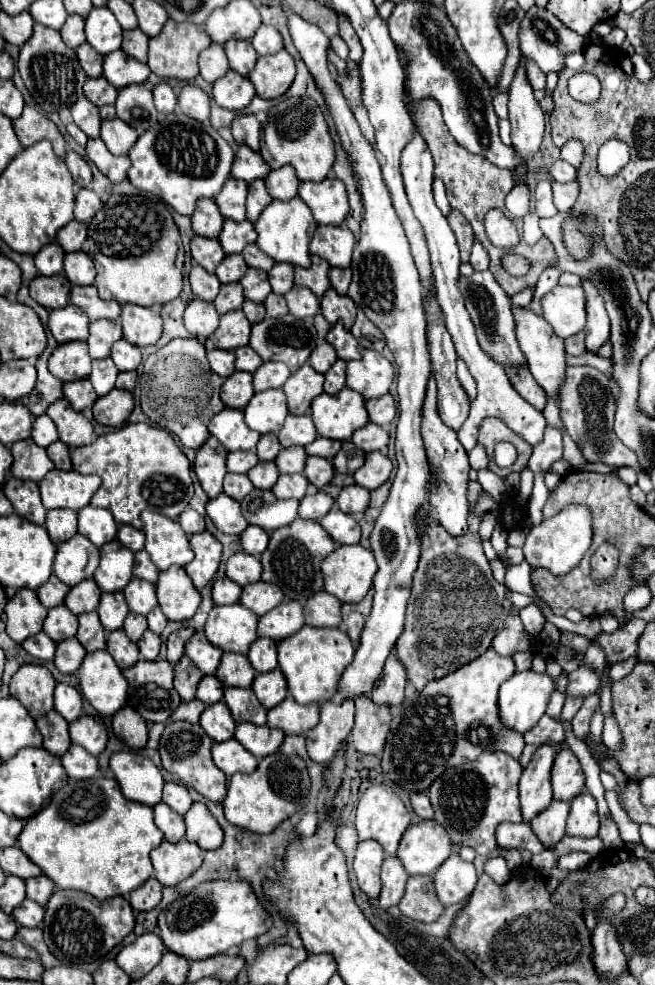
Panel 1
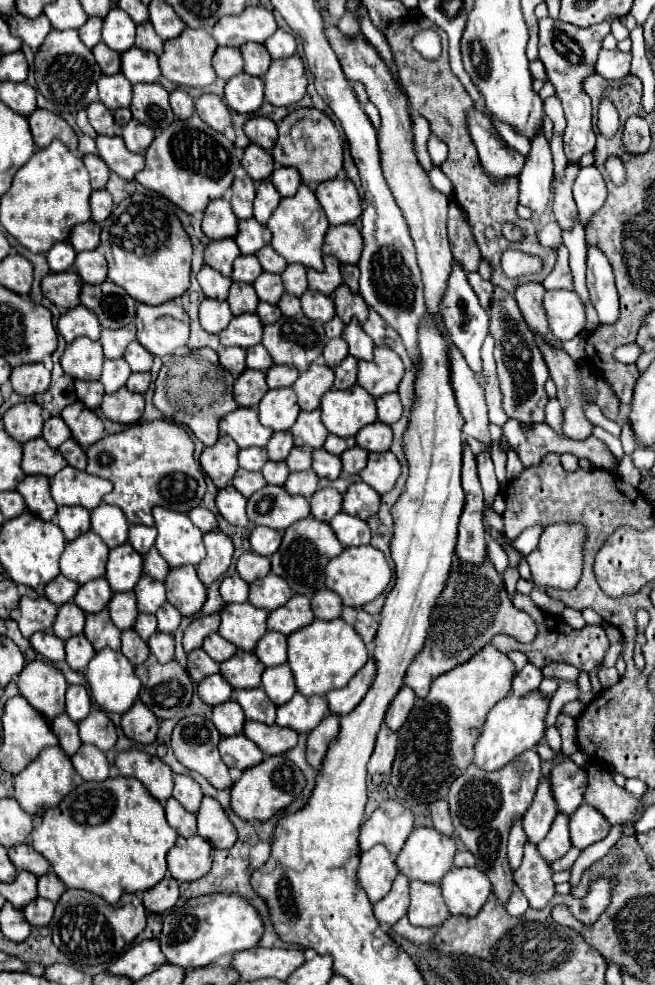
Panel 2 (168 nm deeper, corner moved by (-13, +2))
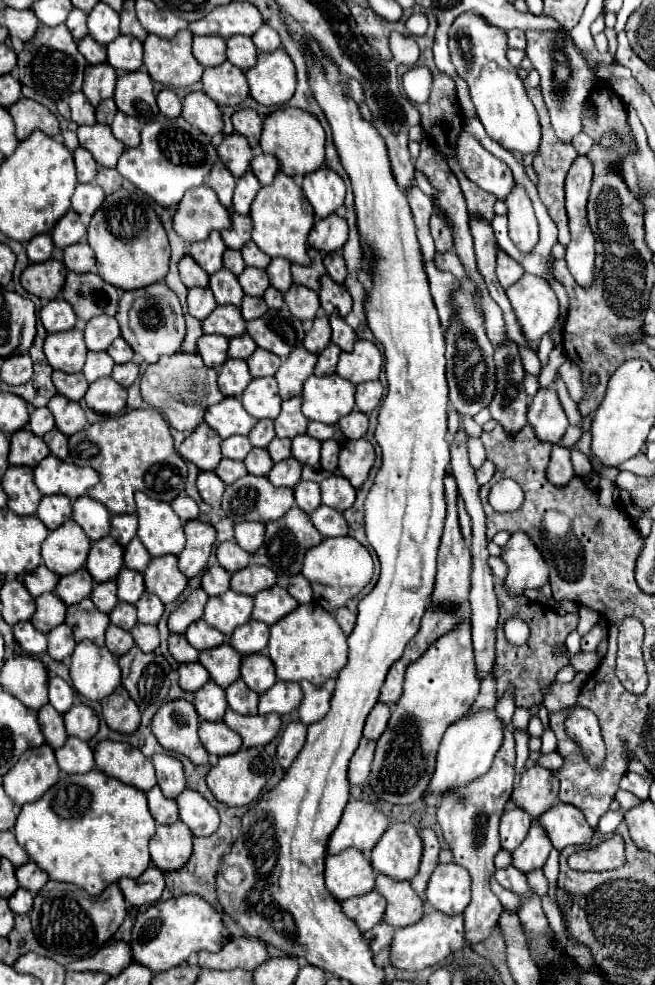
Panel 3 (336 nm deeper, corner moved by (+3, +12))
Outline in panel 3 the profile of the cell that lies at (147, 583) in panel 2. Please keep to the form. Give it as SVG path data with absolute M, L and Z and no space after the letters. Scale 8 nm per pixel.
M126 567L116 577L116 585L118 585L118 599L126 601L126 603L136 603L140 599L140 595L146 591L142 573L136 573Z

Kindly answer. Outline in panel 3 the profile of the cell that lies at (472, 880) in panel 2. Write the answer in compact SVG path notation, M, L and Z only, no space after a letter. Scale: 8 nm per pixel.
M456 863L438 865L430 877L426 895L428 903L446 915L464 913L470 903L468 871L464 871L464 867Z

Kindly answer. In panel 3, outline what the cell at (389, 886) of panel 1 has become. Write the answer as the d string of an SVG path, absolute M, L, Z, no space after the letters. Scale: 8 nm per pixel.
M370 891L368 895L346 899L340 907L344 915L352 919L362 933L370 931L376 923L380 923L384 915L384 899L380 899L376 891Z

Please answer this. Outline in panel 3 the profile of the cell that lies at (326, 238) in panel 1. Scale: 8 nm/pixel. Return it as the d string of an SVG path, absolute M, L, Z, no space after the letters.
M336 213L328 215L326 219L318 219L308 235L308 245L322 251L322 253L332 253L344 247L348 239L348 225L342 217Z

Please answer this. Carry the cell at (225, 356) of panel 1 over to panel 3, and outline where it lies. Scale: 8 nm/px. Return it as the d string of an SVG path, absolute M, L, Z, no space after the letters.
M202 335L196 343L196 353L204 359L204 363L212 369L218 369L228 357L228 339L224 339L224 335Z

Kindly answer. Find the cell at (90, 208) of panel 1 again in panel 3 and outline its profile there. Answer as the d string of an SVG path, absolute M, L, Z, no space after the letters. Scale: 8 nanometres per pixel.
M78 183L76 191L72 195L72 209L78 215L82 215L82 213L94 215L98 211L98 207L102 205L104 197L106 197L104 191L96 183Z

